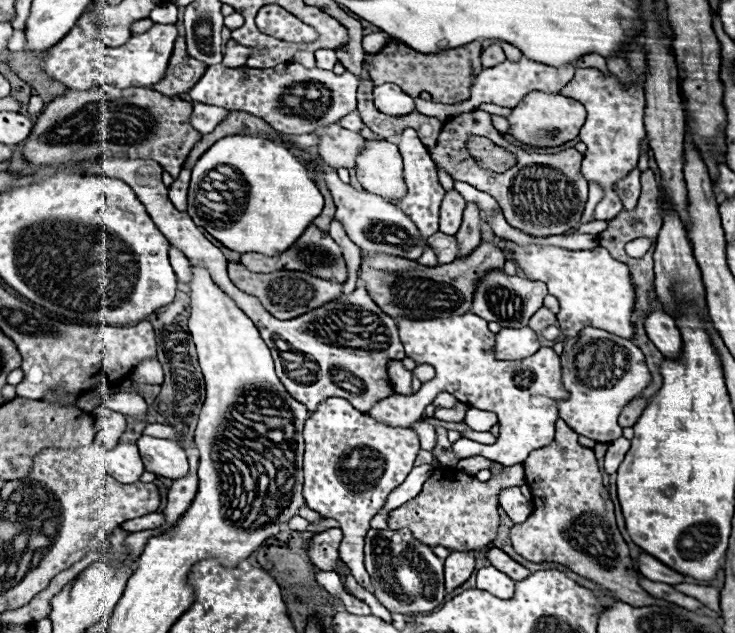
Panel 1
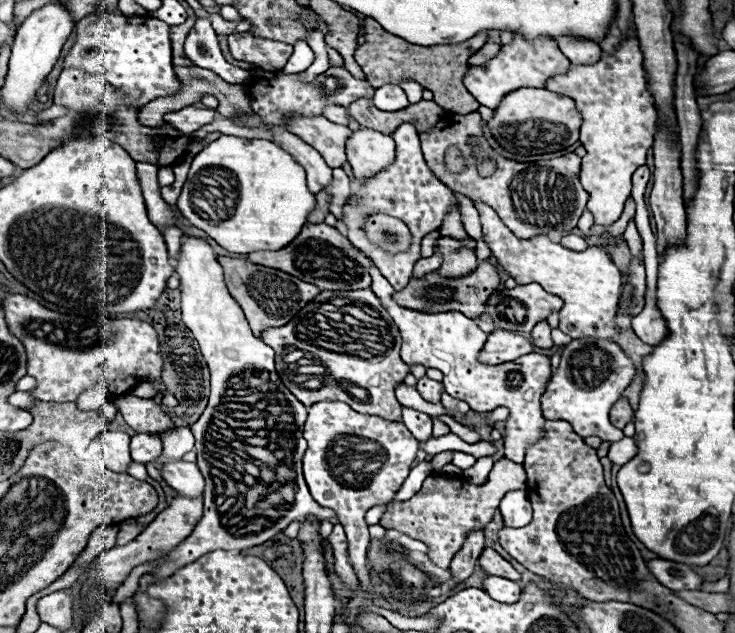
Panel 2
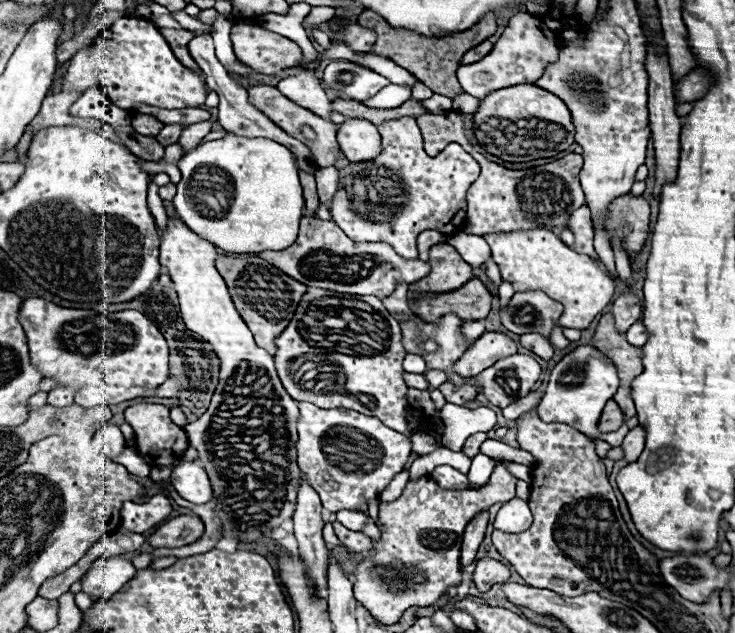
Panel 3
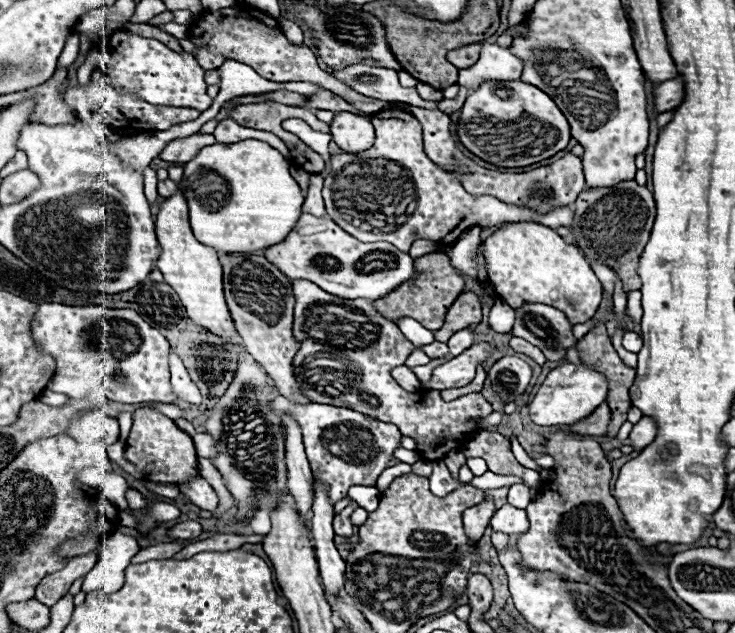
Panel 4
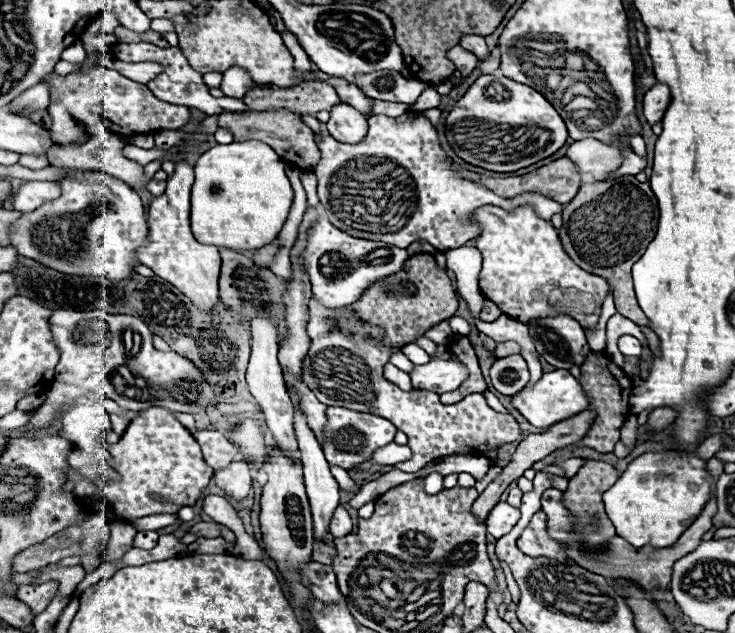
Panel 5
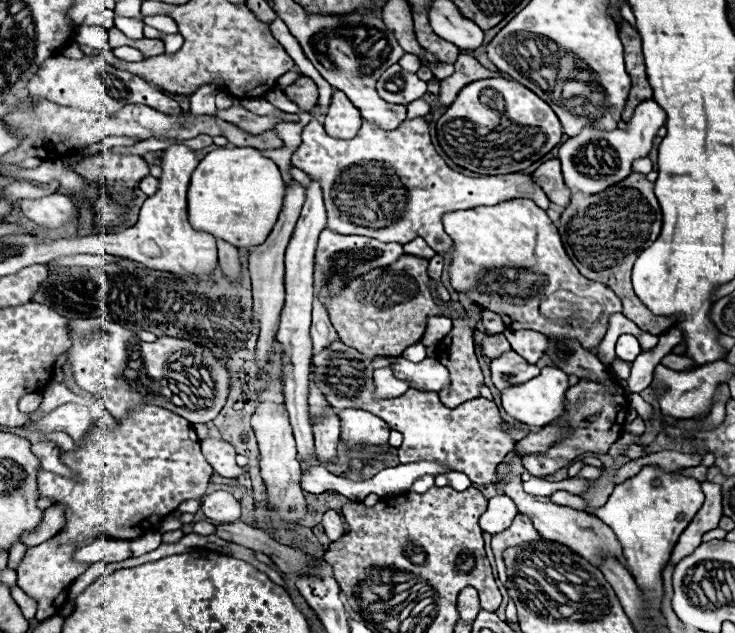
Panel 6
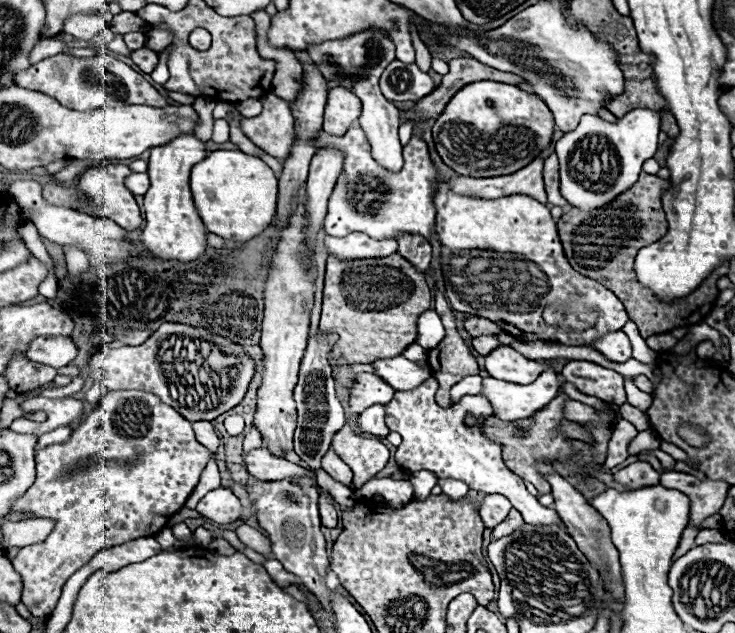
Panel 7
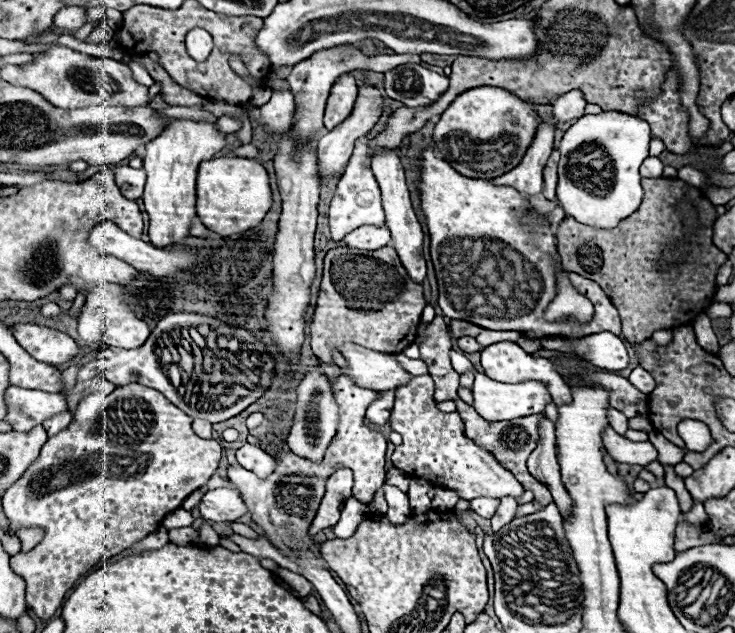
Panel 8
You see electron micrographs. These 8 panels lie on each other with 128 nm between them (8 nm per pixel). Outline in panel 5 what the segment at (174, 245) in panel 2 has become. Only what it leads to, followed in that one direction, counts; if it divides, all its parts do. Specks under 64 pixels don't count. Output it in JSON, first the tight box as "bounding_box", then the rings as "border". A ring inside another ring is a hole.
{"bounding_box":[48,134,148,190],"border":[[[114,134],[102,140],[96,136],[84,146],[62,146],[48,152],[48,160],[56,166],[64,168],[92,168],[92,170],[106,170],[112,176],[124,180],[134,190],[146,190],[148,180],[144,180],[144,168],[136,162],[124,158],[120,154],[124,142],[120,142]]]}

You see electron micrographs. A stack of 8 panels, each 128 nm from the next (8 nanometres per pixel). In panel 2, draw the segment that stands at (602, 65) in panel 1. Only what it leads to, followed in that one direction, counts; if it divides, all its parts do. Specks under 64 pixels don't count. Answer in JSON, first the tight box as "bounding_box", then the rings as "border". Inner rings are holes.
{"bounding_box":[558,36,600,64],"border":[[[566,36],[558,42],[558,46],[573,64],[594,64],[600,60],[600,46],[592,44],[590,40],[576,40]]]}

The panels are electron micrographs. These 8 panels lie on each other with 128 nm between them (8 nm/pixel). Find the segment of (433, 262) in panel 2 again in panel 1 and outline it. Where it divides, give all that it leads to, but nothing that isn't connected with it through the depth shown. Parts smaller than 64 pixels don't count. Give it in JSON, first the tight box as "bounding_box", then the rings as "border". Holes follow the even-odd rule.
{"bounding_box":[428,232,458,264],"border":[[[436,232],[432,238],[428,238],[428,244],[432,246],[438,264],[450,264],[458,254],[458,246],[456,246],[454,236],[446,236],[442,232]]]}

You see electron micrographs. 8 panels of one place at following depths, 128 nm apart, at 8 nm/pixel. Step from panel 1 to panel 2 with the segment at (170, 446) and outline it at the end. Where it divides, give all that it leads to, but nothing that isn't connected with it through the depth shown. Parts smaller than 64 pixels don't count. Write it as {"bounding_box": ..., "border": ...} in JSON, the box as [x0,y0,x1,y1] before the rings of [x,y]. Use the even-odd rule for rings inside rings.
{"bounding_box":[130,434,204,498],"border":[[[136,434],[130,442],[130,452],[132,460],[148,464],[156,460],[162,454],[162,442],[160,436],[150,436],[150,434]],[[176,460],[162,466],[164,480],[182,496],[200,498],[204,492],[204,476],[194,462]]]}

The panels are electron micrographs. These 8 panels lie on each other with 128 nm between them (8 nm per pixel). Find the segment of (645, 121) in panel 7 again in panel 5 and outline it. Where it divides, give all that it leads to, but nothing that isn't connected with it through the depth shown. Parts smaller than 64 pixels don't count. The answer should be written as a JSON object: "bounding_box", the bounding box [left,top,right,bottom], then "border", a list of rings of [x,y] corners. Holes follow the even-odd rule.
{"bounding_box":[566,82,670,182],"border":[[[656,82],[652,90],[648,90],[644,94],[644,100],[642,100],[642,112],[644,112],[644,118],[650,126],[658,124],[666,112],[666,106],[670,102],[670,94],[668,94],[668,86]],[[584,138],[568,146],[566,158],[576,164],[578,172],[590,174],[596,182],[604,182],[612,176],[612,172],[616,172],[616,168],[620,168],[622,150],[624,144],[620,138],[610,144],[596,138]]]}

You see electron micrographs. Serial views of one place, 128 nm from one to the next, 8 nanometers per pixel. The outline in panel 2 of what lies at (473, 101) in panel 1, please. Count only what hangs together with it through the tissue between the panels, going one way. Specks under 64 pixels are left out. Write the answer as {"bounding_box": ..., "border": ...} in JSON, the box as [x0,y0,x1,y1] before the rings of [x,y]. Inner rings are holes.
{"bounding_box":[400,34,570,108],"border":[[[514,34],[514,40],[500,48],[498,56],[488,60],[482,66],[470,66],[464,74],[464,86],[468,92],[488,108],[496,108],[500,98],[516,88],[544,88],[544,82],[550,76],[564,74],[570,68],[570,60],[560,52],[558,44],[552,40],[524,40],[520,34]],[[402,80],[400,86],[408,94],[408,100],[410,102],[418,102],[420,100],[420,84],[418,82],[414,82],[414,80]]]}

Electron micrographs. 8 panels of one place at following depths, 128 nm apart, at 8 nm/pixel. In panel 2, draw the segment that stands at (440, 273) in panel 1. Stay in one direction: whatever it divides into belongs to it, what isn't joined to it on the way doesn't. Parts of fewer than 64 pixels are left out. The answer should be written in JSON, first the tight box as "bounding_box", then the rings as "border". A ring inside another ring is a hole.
{"bounding_box":[394,260,500,318],"border":[[[486,260],[472,274],[462,278],[442,278],[438,276],[438,272],[430,272],[424,278],[412,278],[402,292],[394,294],[394,300],[404,308],[412,308],[426,314],[458,310],[458,312],[464,312],[464,316],[480,318],[480,314],[484,314],[484,300],[488,300],[488,296],[496,292],[498,284],[500,284],[500,278],[498,278],[496,264],[494,260]]]}

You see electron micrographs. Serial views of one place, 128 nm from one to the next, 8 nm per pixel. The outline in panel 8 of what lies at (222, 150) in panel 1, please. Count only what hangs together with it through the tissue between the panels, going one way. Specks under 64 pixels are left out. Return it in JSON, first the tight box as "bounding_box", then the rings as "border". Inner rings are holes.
{"bounding_box":[196,158,272,236],"border":[[[212,158],[204,160],[198,168],[198,200],[196,212],[204,226],[220,236],[230,236],[236,232],[244,232],[262,222],[272,204],[268,172],[262,164],[250,158]]]}

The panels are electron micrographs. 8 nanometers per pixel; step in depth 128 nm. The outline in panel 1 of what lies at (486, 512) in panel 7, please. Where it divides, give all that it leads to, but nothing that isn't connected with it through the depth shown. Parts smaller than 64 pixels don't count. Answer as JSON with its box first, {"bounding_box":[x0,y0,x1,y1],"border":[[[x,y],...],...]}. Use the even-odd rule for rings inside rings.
{"bounding_box":[500,488,530,524],"border":[[[520,488],[502,490],[500,506],[514,524],[522,524],[526,520],[526,516],[530,514],[530,500],[520,492]]]}

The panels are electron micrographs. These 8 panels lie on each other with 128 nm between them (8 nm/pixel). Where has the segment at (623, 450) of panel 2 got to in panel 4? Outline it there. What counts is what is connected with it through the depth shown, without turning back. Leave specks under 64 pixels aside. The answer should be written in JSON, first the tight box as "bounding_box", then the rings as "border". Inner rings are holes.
{"bounding_box":[628,416,656,452],"border":[[[642,416],[642,418],[634,424],[634,428],[632,428],[630,438],[628,438],[628,444],[630,444],[634,450],[640,452],[640,450],[646,448],[648,444],[652,444],[654,438],[656,438],[656,422],[650,420],[650,416]]]}

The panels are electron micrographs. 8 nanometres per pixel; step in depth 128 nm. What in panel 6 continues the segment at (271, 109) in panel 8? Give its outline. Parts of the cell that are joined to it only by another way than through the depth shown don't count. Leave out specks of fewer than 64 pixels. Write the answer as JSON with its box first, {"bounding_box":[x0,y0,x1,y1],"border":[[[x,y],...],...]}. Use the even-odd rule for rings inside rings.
{"bounding_box":[218,98,550,252],"border":[[[238,98],[234,100],[234,106],[232,106],[232,108],[228,108],[228,110],[218,110],[218,118],[228,120],[230,124],[236,124],[238,128],[244,128],[246,132],[252,132],[252,134],[268,132],[268,130],[272,130],[276,124],[288,122],[288,120],[284,120],[284,118],[280,118],[280,116],[274,116],[274,114],[256,116],[256,114],[248,112],[246,108],[242,108]],[[312,118],[304,128],[302,128],[302,144],[294,150],[292,154],[292,166],[306,170],[306,174],[316,176],[322,182],[322,194],[324,194],[324,204],[328,210],[328,228],[336,234],[358,234],[358,236],[368,236],[376,238],[380,242],[398,242],[406,244],[418,236],[422,236],[436,252],[444,252],[452,248],[452,240],[444,234],[442,228],[442,214],[450,210],[466,210],[466,208],[476,208],[484,204],[498,204],[504,200],[512,198],[530,198],[534,200],[540,208],[548,210],[550,200],[546,198],[544,190],[532,180],[530,174],[506,174],[506,176],[478,176],[470,178],[460,172],[454,172],[452,168],[446,166],[446,162],[436,154],[432,142],[430,142],[430,132],[428,124],[424,118],[414,118],[414,120],[404,120],[396,130],[380,130],[374,128],[372,124],[364,122],[358,136],[350,140],[338,140],[330,138],[324,132],[324,126]],[[378,214],[382,220],[374,228],[374,216]]]}

